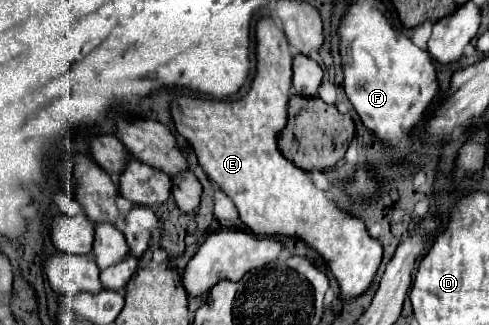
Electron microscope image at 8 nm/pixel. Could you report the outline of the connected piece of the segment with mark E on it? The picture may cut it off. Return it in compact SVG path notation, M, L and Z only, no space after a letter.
M261 18L257 24L257 76L251 90L237 100L199 100L199 98L179 98L171 104L173 120L181 136L185 136L207 176L235 202L241 222L251 228L257 236L289 236L305 242L313 248L331 270L339 284L339 300L349 302L373 284L373 278L383 260L383 246L377 238L371 238L361 216L341 210L333 200L327 198L323 190L313 186L309 174L287 160L279 150L279 134L287 126L287 108L291 98L291 78L293 78L293 52L289 50L285 34L275 26L271 18Z

